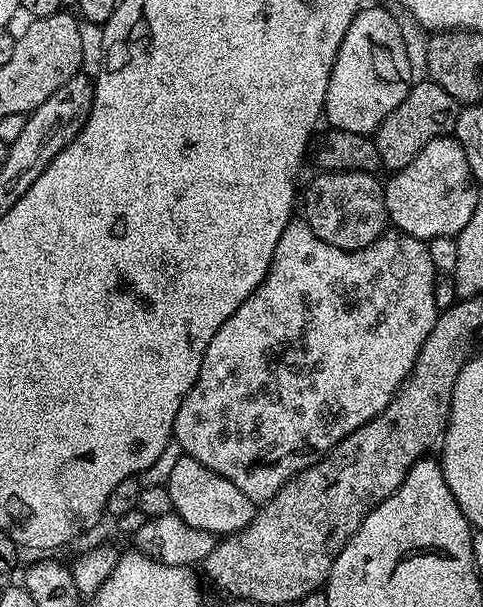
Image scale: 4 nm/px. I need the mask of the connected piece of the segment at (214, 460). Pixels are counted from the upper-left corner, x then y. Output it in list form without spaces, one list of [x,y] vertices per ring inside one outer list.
[[[304,219],[290,220],[279,237],[279,246],[275,246],[275,254],[263,282],[249,295],[247,302],[243,302],[243,306],[239,306],[239,310],[235,310],[235,314],[231,314],[231,318],[219,326],[215,338],[211,338],[207,354],[203,354],[199,378],[175,414],[173,440],[181,447],[184,455],[195,458],[195,462],[203,462],[207,470],[215,470],[215,474],[227,478],[227,482],[235,482],[235,486],[239,486],[239,490],[243,490],[243,494],[247,494],[254,505],[264,504],[295,474],[307,470],[326,456],[340,440],[347,438],[347,434],[371,422],[371,418],[379,415],[391,402],[391,398],[395,398],[402,382],[409,377],[409,371],[415,366],[415,358],[419,358],[419,350],[423,342],[427,342],[427,334],[431,334],[437,321],[439,311],[435,306],[435,284],[438,275],[431,262],[428,243],[419,238],[411,238],[406,232],[389,230],[371,242],[371,246],[344,252],[339,250],[339,246],[323,242]]]

